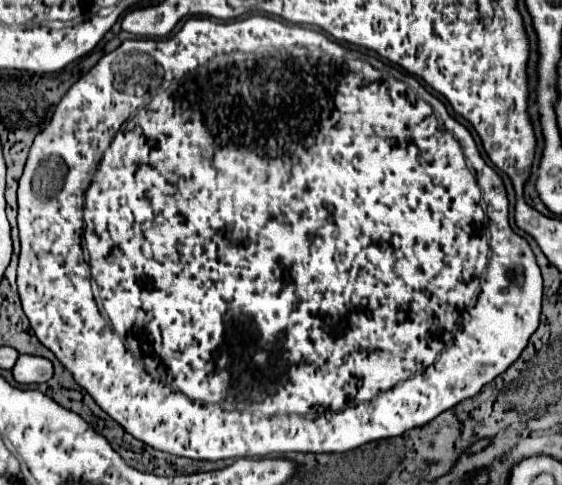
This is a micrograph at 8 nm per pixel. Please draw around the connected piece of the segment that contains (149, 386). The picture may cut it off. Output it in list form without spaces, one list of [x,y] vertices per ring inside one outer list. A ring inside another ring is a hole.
[[[207,16],[191,17],[183,28],[163,40],[125,40],[119,48],[105,54],[87,74],[83,74],[71,90],[61,98],[49,126],[35,136],[31,146],[25,172],[19,180],[17,190],[18,214],[17,224],[21,238],[21,254],[17,268],[17,290],[21,296],[23,312],[27,314],[31,328],[39,342],[47,346],[59,362],[73,374],[75,382],[85,388],[93,400],[115,420],[119,422],[131,436],[137,440],[175,456],[185,456],[193,460],[225,460],[225,458],[263,458],[269,454],[285,454],[285,452],[347,452],[359,448],[367,442],[399,436],[405,430],[415,426],[423,426],[431,422],[441,412],[453,408],[465,398],[475,396],[487,382],[505,372],[523,352],[531,334],[539,326],[543,298],[543,278],[539,274],[539,266],[535,262],[535,254],[529,242],[519,236],[509,224],[509,200],[499,174],[485,164],[481,154],[477,152],[477,144],[471,132],[459,124],[445,110],[443,102],[429,94],[413,76],[405,76],[399,68],[375,68],[371,62],[363,58],[353,58],[349,50],[341,48],[327,36],[299,28],[293,24],[285,24],[273,20],[269,16],[249,16],[242,20],[230,22],[220,21]],[[115,86],[143,86],[143,96],[125,94]],[[83,240],[89,252],[89,262],[83,254]],[[91,278],[99,286],[99,296],[103,302],[103,312],[99,312],[97,302],[91,292]]]

